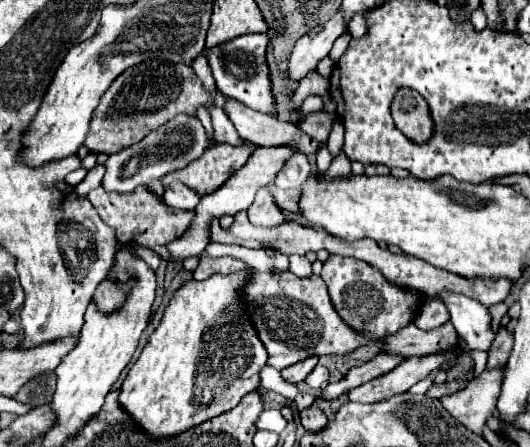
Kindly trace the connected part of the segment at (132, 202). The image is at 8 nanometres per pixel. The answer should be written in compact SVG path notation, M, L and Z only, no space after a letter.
M98 187L88 193L88 199L98 209L100 219L112 229L116 229L116 237L120 243L136 241L138 245L154 249L166 261L170 261L170 251L166 251L166 243L180 239L188 231L190 219L194 217L194 211L166 207L164 203L160 203L160 197L148 191L146 187L138 187L130 195L116 195L116 193L106 191L104 187Z

